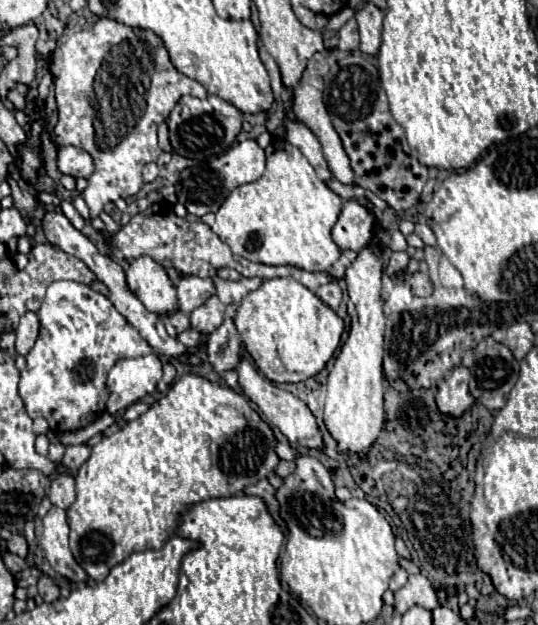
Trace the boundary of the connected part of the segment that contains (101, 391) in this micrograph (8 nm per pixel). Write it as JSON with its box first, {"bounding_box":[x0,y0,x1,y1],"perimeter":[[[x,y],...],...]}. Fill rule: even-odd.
{"bounding_box":[19,281,151,433],"perimeter":[[[77,281],[51,283],[47,287],[47,295],[37,315],[41,321],[41,329],[35,347],[27,355],[27,367],[21,371],[19,397],[23,399],[27,415],[47,419],[53,433],[79,431],[91,425],[105,411],[105,401],[107,401],[105,379],[109,369],[119,359],[149,355],[151,347],[139,335],[139,331],[135,331],[135,327],[131,327],[131,323],[127,323],[127,319],[123,319],[123,315],[119,315],[115,307],[111,307],[111,301],[105,295]]]}

